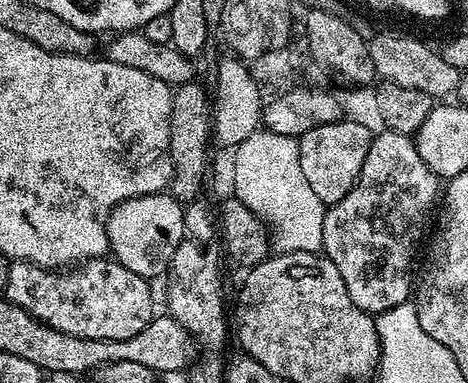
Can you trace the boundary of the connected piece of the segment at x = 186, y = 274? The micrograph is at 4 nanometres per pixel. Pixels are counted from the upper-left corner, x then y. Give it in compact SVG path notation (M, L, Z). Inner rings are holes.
M196 198L184 207L183 210L183 240L171 259L169 277L171 285L167 288L166 311L180 324L192 340L203 344L209 351L215 352L222 346L227 336L229 338L229 312L223 309L223 276L219 273L219 259L224 259L225 253L221 243L221 229L217 223L216 213L203 198Z

